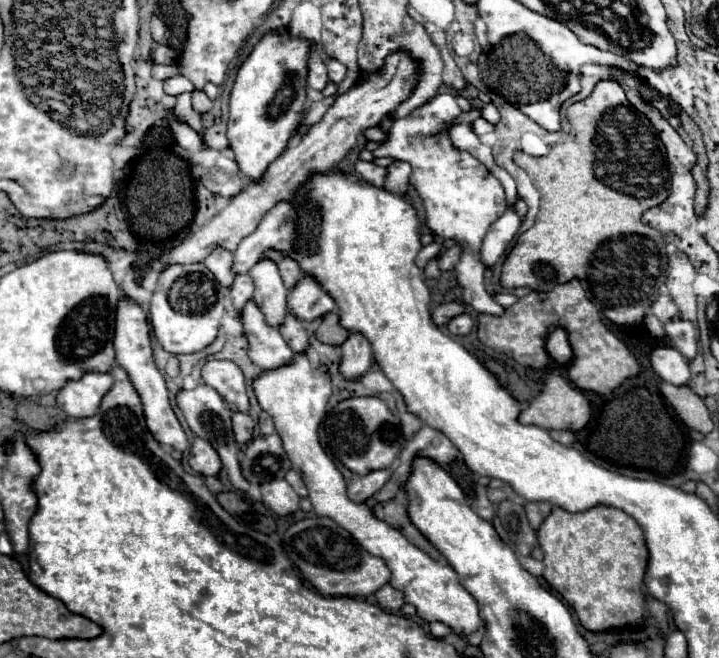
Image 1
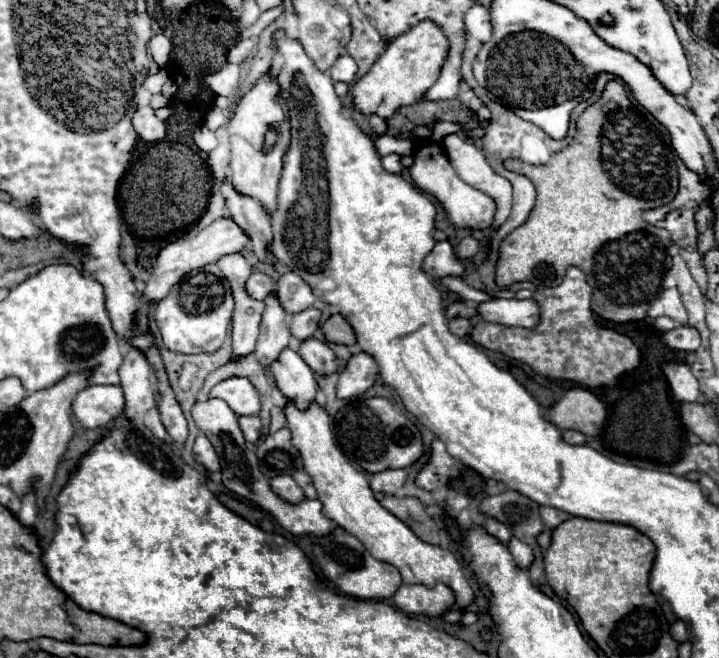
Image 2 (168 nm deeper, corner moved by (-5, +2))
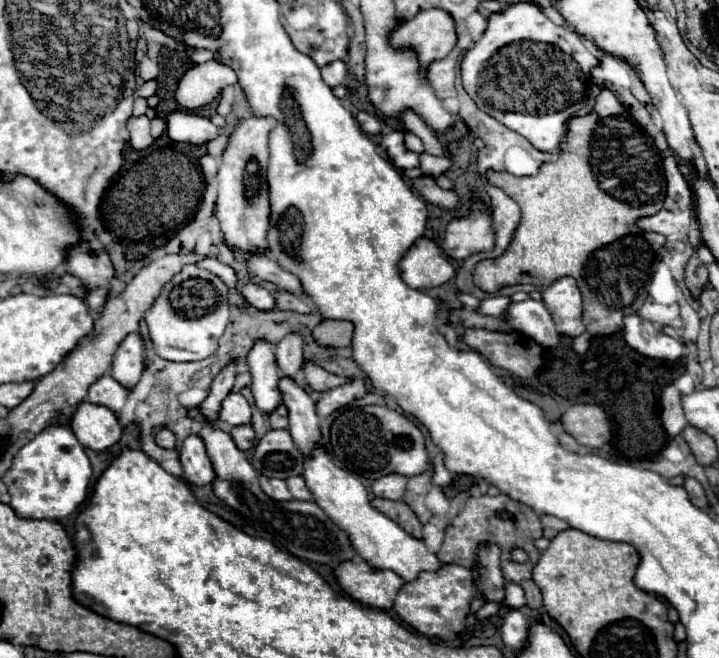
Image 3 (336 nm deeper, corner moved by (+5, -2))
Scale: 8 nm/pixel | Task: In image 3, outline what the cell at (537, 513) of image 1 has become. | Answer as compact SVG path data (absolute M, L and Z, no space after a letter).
M542 514L540 516L540 520L542 520L542 526L544 526L544 538L554 538L560 530L566 530L568 528L568 524L564 522L564 520L560 520L560 518L556 518L556 516L548 516L548 514Z

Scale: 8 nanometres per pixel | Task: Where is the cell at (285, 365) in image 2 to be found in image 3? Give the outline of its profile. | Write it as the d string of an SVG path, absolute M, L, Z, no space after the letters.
M286 376L280 378L280 392L284 406L288 408L288 432L296 446L308 454L310 446L320 442L320 418L316 414L316 404L302 386Z

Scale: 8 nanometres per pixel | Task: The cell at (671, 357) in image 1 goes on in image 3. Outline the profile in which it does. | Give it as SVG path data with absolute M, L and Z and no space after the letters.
M674 384L666 386L666 390L662 394L662 424L670 436L678 436L682 432L682 428L688 424L680 398L682 396L674 388Z

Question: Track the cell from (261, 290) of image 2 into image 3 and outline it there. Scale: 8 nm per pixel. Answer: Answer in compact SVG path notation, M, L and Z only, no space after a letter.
M248 282L244 288L242 288L242 296L246 298L248 304L252 304L254 308L260 308L260 310L272 310L274 308L274 298L268 290L264 290L260 284L254 284L254 282Z

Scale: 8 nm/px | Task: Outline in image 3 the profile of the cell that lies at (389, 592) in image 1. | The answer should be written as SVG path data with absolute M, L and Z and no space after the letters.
M444 564L438 572L422 572L418 580L406 582L396 596L394 612L420 634L450 640L464 628L464 618L470 610L472 590L472 570L458 564Z

